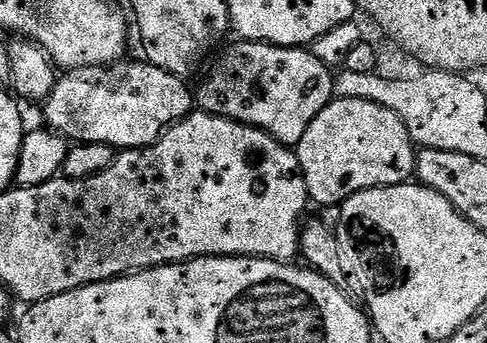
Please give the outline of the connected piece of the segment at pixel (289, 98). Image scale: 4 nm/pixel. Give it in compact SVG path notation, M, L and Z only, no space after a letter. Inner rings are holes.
M236 40L233 41L233 43L233 46L205 72L204 79L200 82L200 87L195 87L195 105L199 107L203 113L222 116L223 118L229 118L230 120L241 122L247 126L253 126L259 130L265 130L267 134L274 136L274 140L278 140L283 146L295 148L302 140L302 136L306 136L306 128L310 128L314 116L318 116L318 112L322 112L322 108L326 108L334 97L333 71L326 64L322 64L322 60L318 60L318 56L314 56L311 49L308 48L301 48L299 46L271 46L265 42L246 42L243 40Z

